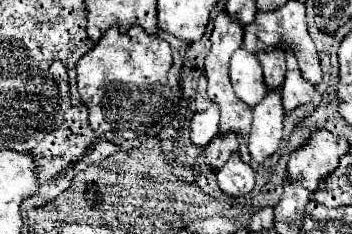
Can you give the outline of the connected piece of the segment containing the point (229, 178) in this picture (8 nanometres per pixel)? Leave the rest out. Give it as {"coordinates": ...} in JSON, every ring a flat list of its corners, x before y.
{"coordinates":[[233,152,233,156,225,162,225,166,217,170,217,182,225,194,243,196,253,190,255,172,251,170,249,164,245,164,239,158,239,152]]}

